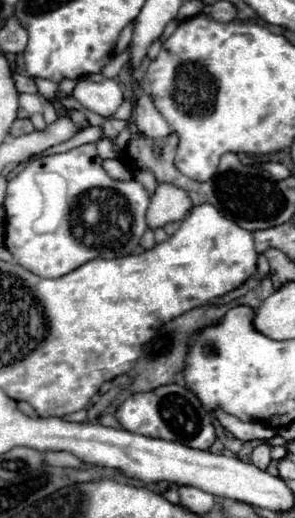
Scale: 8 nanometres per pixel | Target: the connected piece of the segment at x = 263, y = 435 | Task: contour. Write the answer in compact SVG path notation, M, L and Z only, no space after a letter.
M217 409L215 413L217 413L219 423L221 423L227 431L231 431L237 439L241 439L241 441L255 441L255 439L259 439L259 441L269 441L269 439L275 437L275 431L273 431L269 425L261 423L261 421L243 423L243 421L239 421L239 419L235 419L235 417L225 415L221 409Z

